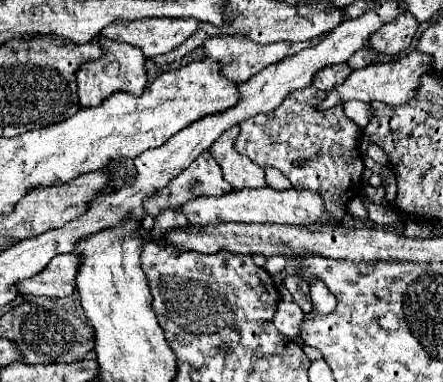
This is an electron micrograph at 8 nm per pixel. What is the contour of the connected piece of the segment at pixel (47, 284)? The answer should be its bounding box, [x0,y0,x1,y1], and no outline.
[17,254,79,298]

